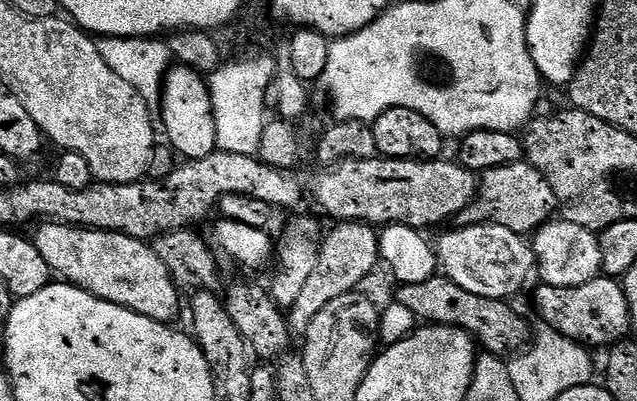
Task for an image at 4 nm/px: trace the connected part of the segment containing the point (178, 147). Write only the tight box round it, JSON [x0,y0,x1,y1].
[160,66,217,160]

